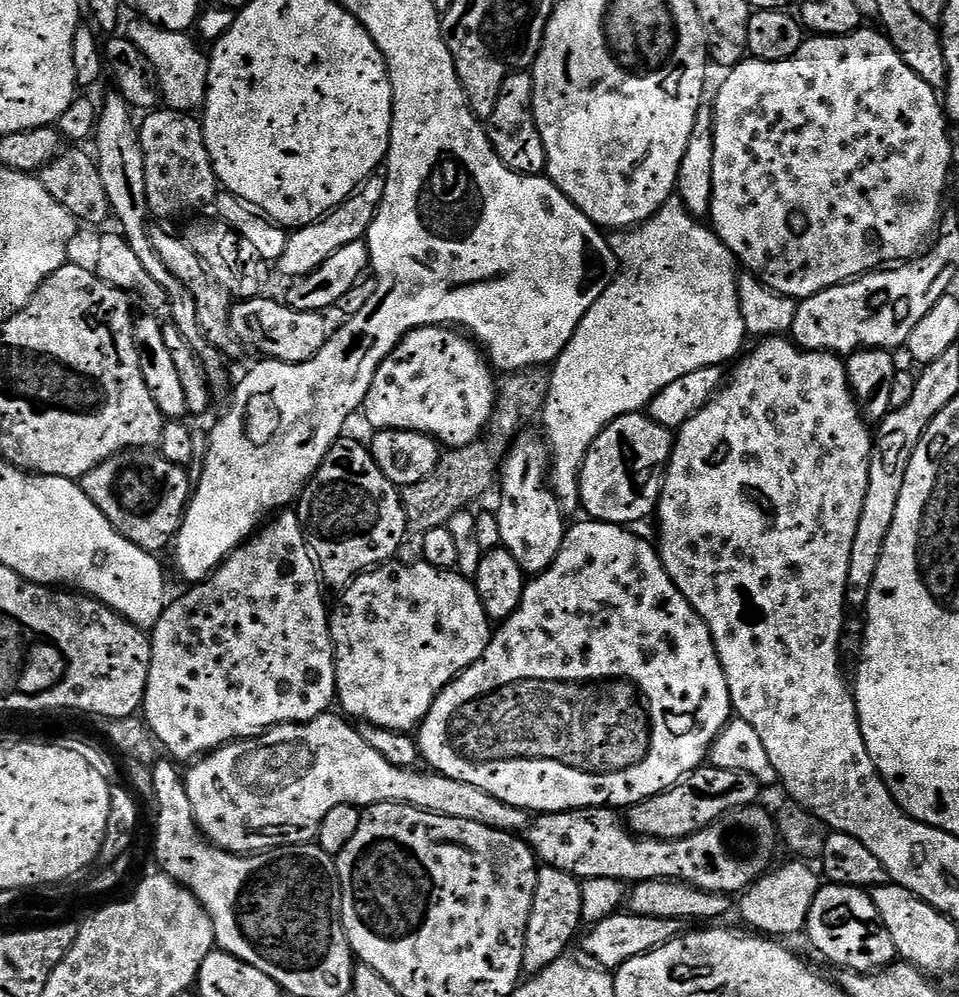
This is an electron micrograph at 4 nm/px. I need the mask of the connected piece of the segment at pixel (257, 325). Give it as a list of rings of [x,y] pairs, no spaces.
[[[268,299],[246,300],[235,307],[234,323],[245,345],[261,352],[261,357],[287,364],[301,364],[314,358],[314,354],[326,346],[330,335],[327,315],[324,312],[299,312],[287,303],[279,304],[276,300]]]

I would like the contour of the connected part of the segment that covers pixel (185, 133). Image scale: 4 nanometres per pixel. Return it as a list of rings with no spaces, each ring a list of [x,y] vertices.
[[[167,107],[152,110],[139,125],[142,158],[146,166],[148,211],[160,220],[172,220],[187,212],[215,205],[218,181],[206,150],[204,125],[195,115],[172,112]]]

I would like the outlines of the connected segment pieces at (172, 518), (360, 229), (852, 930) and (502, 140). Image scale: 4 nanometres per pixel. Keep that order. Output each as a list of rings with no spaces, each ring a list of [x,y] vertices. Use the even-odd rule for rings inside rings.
[[[112,456],[94,470],[87,472],[82,477],[84,493],[90,498],[90,502],[94,502],[94,506],[98,506],[98,510],[106,510],[106,518],[109,522],[114,522],[114,530],[118,530],[118,534],[122,534],[130,542],[134,542],[134,546],[138,546],[142,550],[153,554],[160,554],[160,551],[167,544],[169,547],[175,541],[176,535],[180,532],[180,526],[184,523],[184,511],[188,509],[188,502],[194,491],[193,481],[188,481],[189,469],[177,464],[168,466],[168,460],[164,464],[158,462],[158,474],[166,474],[168,472],[168,496],[164,496],[160,504],[156,504],[156,494],[154,494],[154,486],[156,484],[154,482],[152,482],[152,486],[150,484],[142,484],[142,480],[136,476],[136,488],[142,490],[140,496],[134,496],[136,510],[144,510],[146,504],[148,504],[152,516],[134,516],[134,514],[124,512],[120,508],[120,504],[116,502],[116,496],[112,494],[112,488],[114,488],[112,484],[116,480],[116,476],[114,476],[116,470],[118,470],[118,457]],[[146,496],[152,496],[152,500],[148,500]]]
[[[373,174],[344,201],[340,207],[329,212],[323,220],[316,220],[313,224],[306,224],[303,228],[295,229],[289,235],[286,251],[278,261],[278,268],[284,276],[303,278],[312,273],[326,258],[330,258],[342,246],[350,246],[350,242],[364,240],[368,228],[374,222],[378,206],[384,197],[384,176]]]
[[[825,883],[818,890],[814,898],[814,906],[810,906],[808,915],[808,926],[806,937],[829,960],[832,964],[837,964],[837,969],[849,972],[878,972],[888,967],[897,959],[894,938],[890,938],[890,930],[882,922],[878,914],[878,906],[874,906],[871,895],[865,889],[851,888],[841,884]]]
[[[531,71],[515,72],[513,76],[506,78],[506,82],[502,82],[498,106],[494,106],[494,114],[486,122],[486,131],[492,149],[510,170],[520,176],[539,176],[547,169],[548,155],[532,113]]]

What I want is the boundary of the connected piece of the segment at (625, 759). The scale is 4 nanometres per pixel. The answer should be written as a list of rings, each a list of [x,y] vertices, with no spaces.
[[[584,518],[581,524],[573,528],[571,525],[565,531],[558,558],[554,558],[545,572],[533,575],[525,583],[522,602],[516,613],[495,629],[482,658],[441,690],[434,706],[420,723],[418,747],[423,763],[428,763],[425,765],[433,773],[478,786],[478,790],[486,790],[486,794],[515,808],[523,808],[532,814],[547,814],[573,812],[575,808],[627,810],[633,804],[641,804],[643,800],[673,788],[708,760],[713,742],[734,716],[730,686],[722,670],[712,631],[668,576],[659,551],[632,532],[635,531],[619,524],[604,524],[591,518]]]

